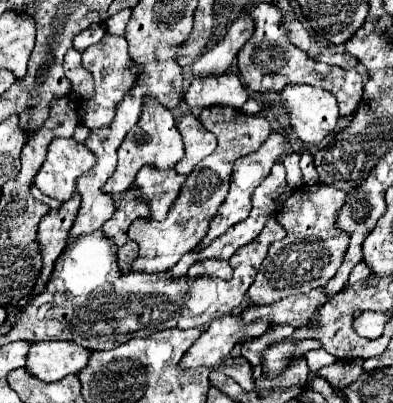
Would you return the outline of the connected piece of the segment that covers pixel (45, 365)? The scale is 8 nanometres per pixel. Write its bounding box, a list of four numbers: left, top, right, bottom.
[26,342,90,382]

